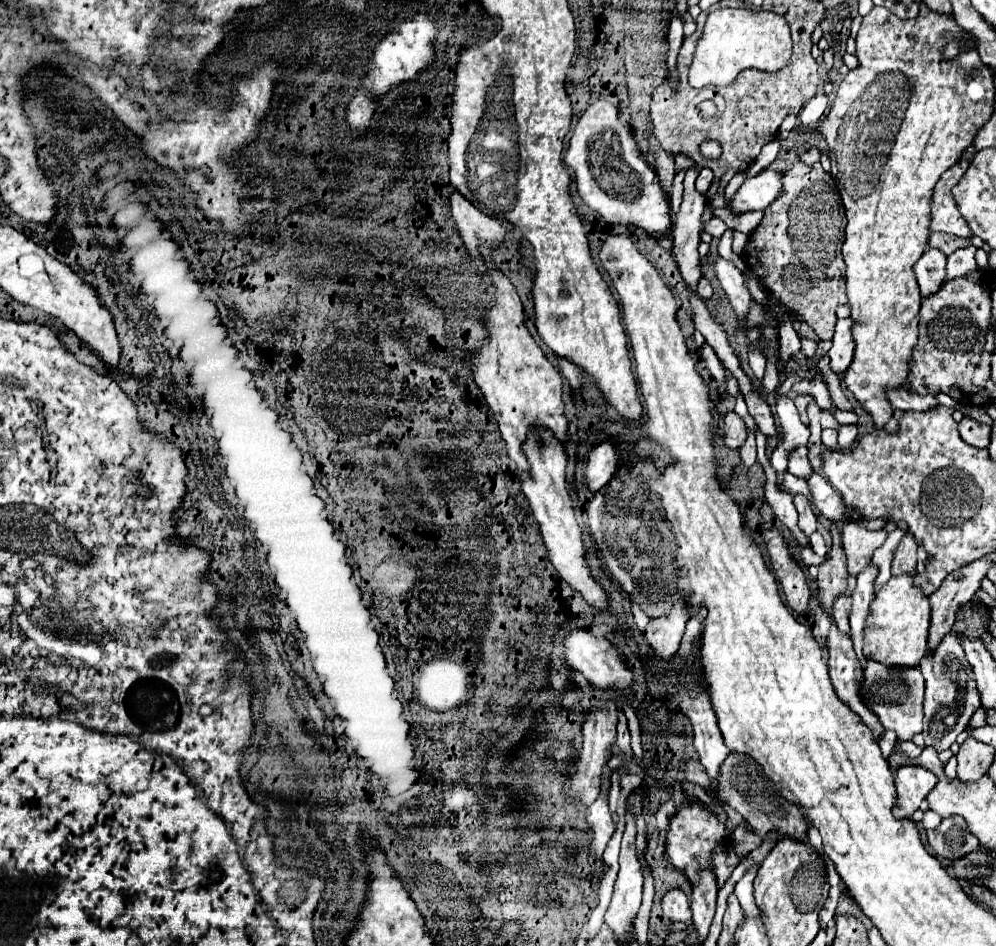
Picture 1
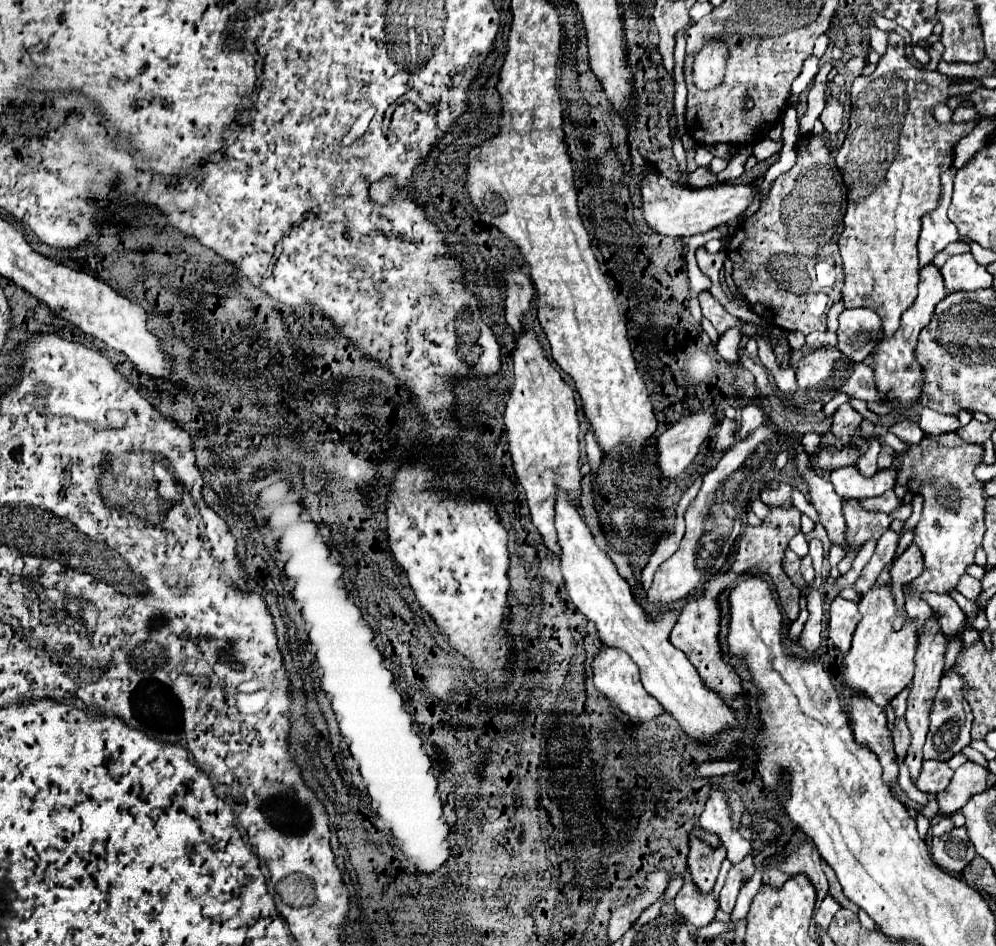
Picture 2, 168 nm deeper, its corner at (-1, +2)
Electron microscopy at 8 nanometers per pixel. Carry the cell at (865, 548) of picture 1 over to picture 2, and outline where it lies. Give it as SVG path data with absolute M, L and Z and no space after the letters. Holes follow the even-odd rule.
M847 500L843 502L843 516L847 522L847 536L851 536L851 552L847 552L847 558L837 564L841 574L847 574L857 550L855 544L865 544L867 540L877 540L895 519L906 521L912 514L912 504L901 505L891 514L881 512L869 512L861 506L859 500Z

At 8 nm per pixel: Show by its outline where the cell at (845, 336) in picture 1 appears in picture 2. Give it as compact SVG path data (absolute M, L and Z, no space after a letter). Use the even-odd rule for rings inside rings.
M851 308L839 314L839 350L851 360L865 360L877 346L881 318L871 308Z

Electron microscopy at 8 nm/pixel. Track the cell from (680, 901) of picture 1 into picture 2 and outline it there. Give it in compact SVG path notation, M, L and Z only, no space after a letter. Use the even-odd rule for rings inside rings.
M685 882L675 898L675 908L683 918L701 928L715 920L715 912L719 910L719 902L715 900L713 892L701 892L693 882Z

